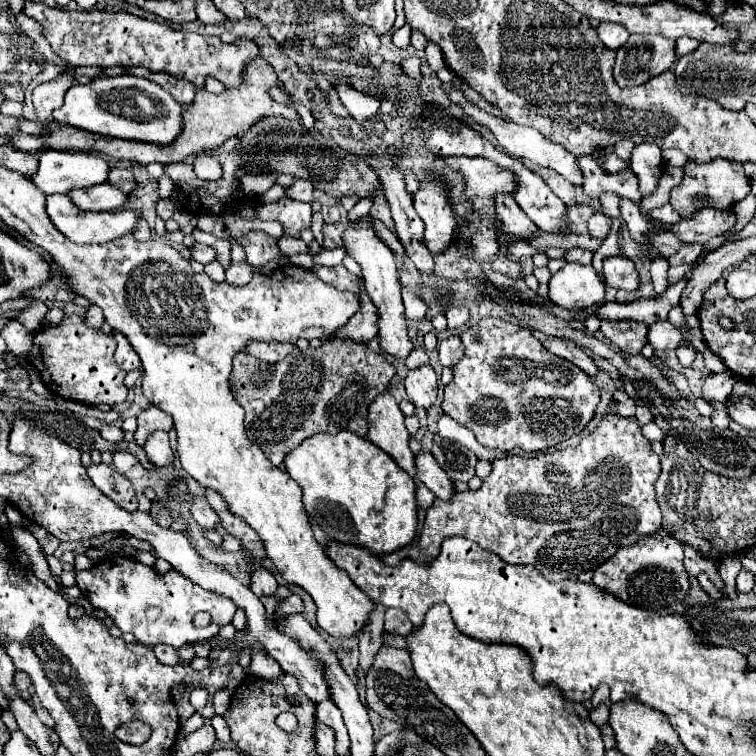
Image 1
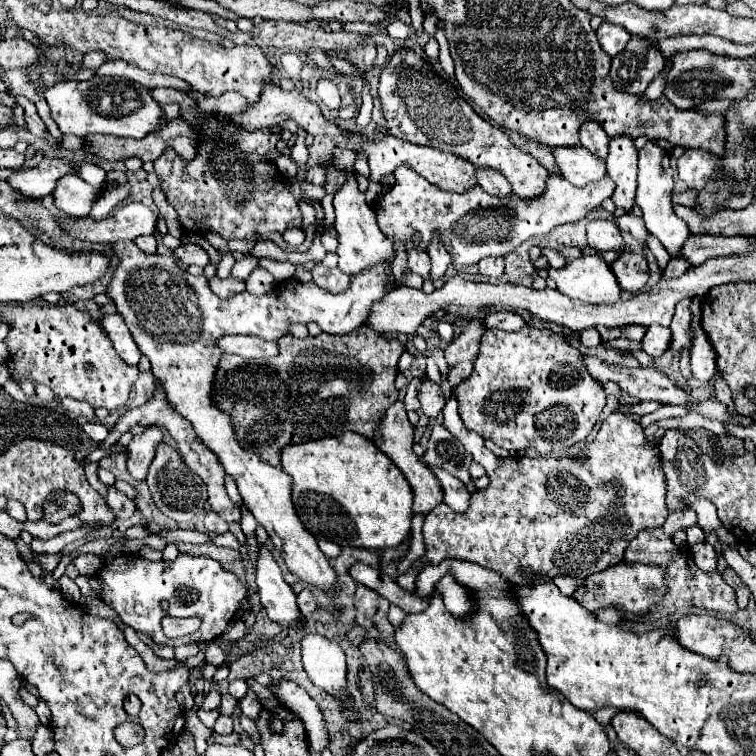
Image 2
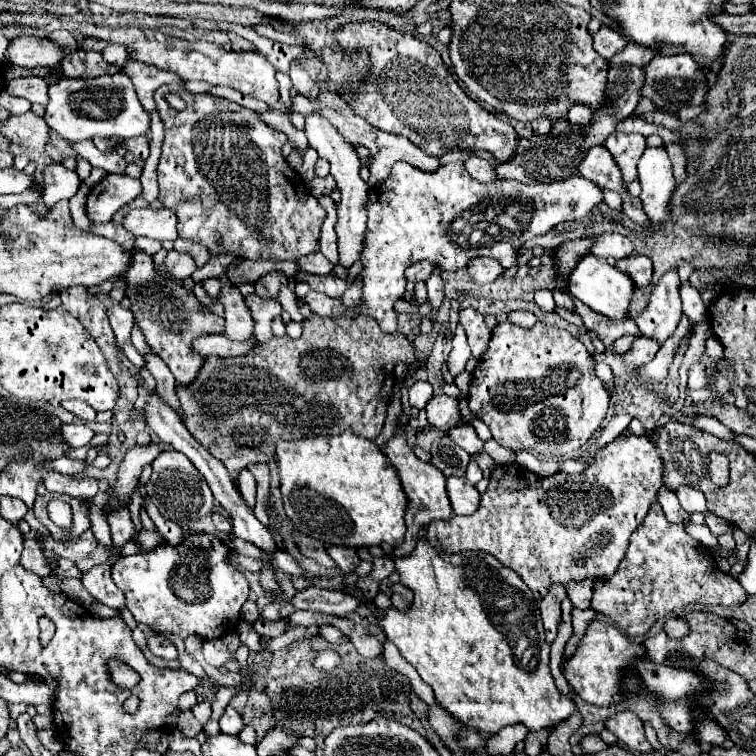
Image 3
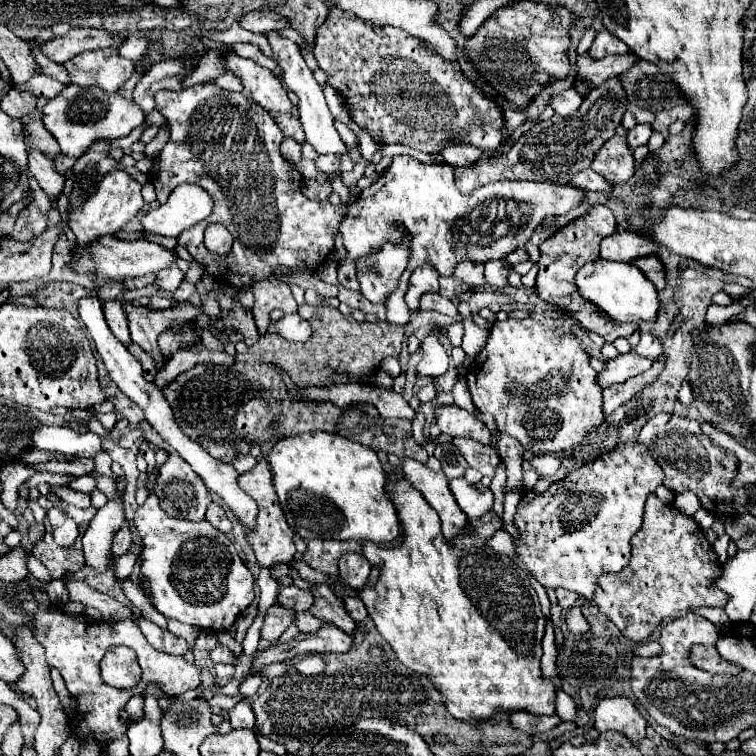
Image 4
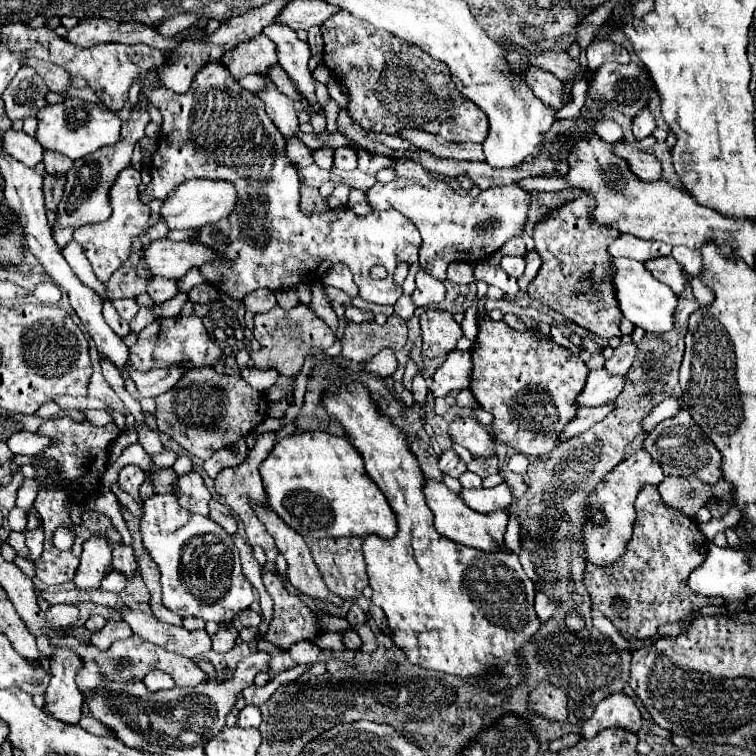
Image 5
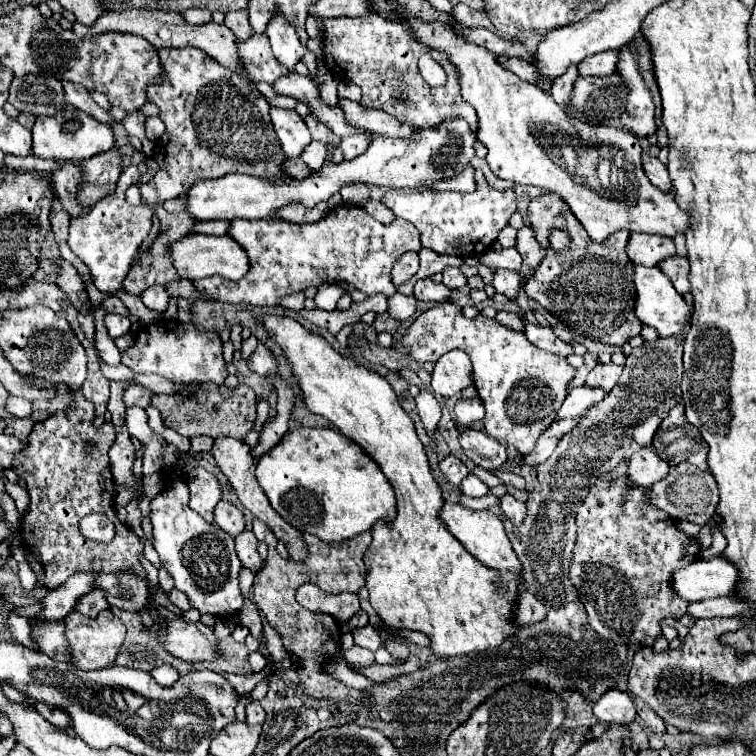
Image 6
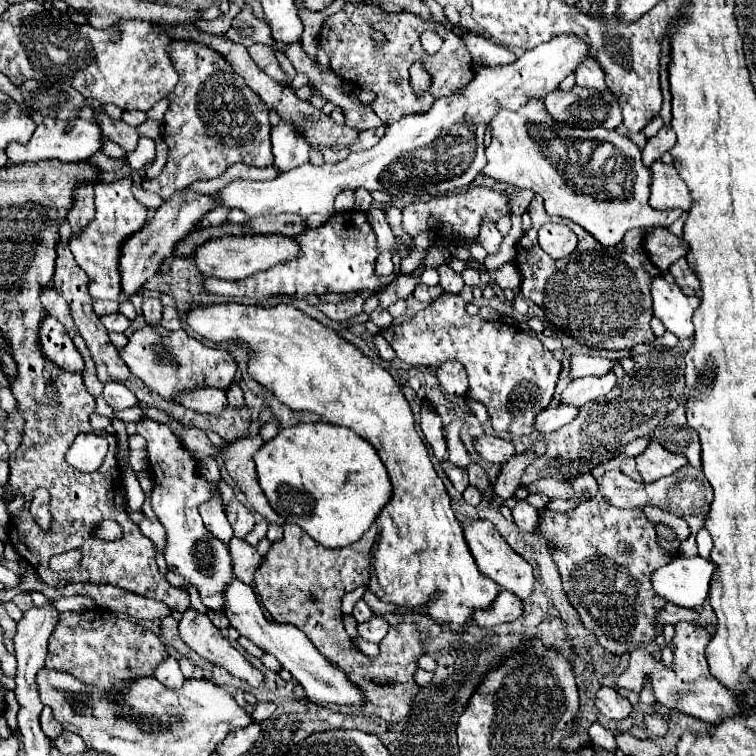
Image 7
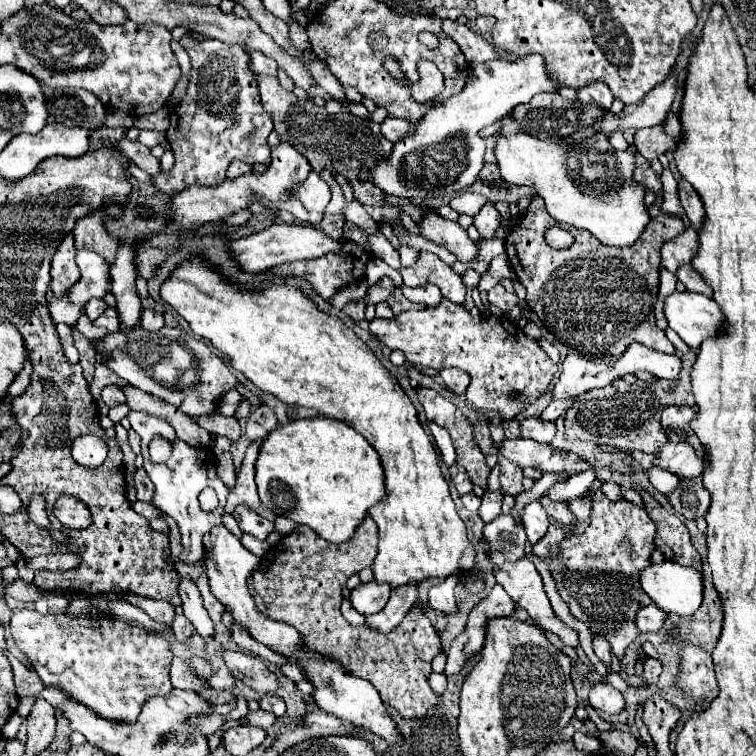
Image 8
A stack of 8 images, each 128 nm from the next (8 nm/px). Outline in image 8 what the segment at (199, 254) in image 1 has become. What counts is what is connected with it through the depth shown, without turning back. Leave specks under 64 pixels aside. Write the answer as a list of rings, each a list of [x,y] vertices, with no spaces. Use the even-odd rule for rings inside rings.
[[[144,310],[144,312],[142,312],[142,328],[156,332],[156,330],[160,330],[162,326],[164,326],[162,314],[158,314],[158,312],[154,312],[154,310]]]

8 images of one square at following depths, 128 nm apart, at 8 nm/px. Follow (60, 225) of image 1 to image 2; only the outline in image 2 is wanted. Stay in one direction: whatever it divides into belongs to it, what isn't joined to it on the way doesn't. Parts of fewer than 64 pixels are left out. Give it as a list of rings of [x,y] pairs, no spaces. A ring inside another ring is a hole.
[[[52,194],[42,198],[44,206],[60,220],[66,222],[66,228],[80,240],[88,242],[118,242],[118,240],[134,240],[138,236],[152,236],[158,232],[156,214],[144,204],[126,204],[110,214],[106,220],[96,222],[92,218],[74,218],[64,216],[56,206]]]

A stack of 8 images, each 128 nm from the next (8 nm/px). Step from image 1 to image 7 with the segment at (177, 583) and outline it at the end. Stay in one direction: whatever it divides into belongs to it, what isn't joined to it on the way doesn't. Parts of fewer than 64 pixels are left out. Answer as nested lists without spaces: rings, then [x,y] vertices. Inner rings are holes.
[[[142,418],[136,422],[136,434],[140,434],[148,446],[148,460],[154,474],[154,490],[152,490],[152,508],[166,528],[166,564],[182,574],[188,582],[192,582],[206,608],[218,610],[224,608],[224,588],[232,580],[232,558],[228,552],[228,546],[220,540],[214,540],[214,536],[204,528],[200,518],[200,504],[204,504],[210,498],[216,498],[216,486],[206,482],[206,478],[198,472],[196,458],[178,442],[178,438],[172,434],[168,424],[160,424],[150,418]]]

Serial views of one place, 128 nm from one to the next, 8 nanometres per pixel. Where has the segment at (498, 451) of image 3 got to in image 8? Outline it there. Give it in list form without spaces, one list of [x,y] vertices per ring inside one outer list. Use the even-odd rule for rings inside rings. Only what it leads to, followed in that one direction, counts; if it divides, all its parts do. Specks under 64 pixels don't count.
[[[524,438],[506,440],[502,444],[496,444],[496,448],[510,462],[514,462],[518,466],[532,466],[532,468],[540,470],[542,474],[574,476],[574,474],[594,468],[594,464],[590,460],[582,460],[582,456],[578,456],[574,452],[556,450],[550,444],[540,444],[536,440],[524,440]]]

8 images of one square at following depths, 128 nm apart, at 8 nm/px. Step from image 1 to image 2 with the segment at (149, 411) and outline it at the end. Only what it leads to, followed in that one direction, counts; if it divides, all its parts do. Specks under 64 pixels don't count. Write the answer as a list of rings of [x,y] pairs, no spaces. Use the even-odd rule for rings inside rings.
[[[148,426],[144,434],[134,436],[132,442],[126,446],[128,452],[128,472],[134,480],[144,480],[148,474],[148,466],[152,462],[152,454],[156,452],[156,446],[162,442],[162,432],[158,426]]]

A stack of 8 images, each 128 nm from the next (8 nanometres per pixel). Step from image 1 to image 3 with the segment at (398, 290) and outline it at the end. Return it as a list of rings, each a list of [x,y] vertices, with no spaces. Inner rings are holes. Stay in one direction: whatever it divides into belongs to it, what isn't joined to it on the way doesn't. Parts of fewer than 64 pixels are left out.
[[[310,114],[306,118],[306,126],[304,132],[308,136],[310,146],[318,152],[320,158],[326,158],[330,162],[330,174],[334,176],[340,192],[342,192],[342,200],[338,204],[338,222],[336,222],[336,234],[338,234],[338,252],[340,252],[340,264],[350,268],[356,260],[358,254],[362,250],[362,240],[364,240],[364,232],[366,232],[366,196],[368,196],[368,184],[358,176],[360,170],[360,160],[356,156],[354,146],[348,146],[348,142],[344,142],[344,138],[340,138],[340,134],[336,130],[332,130],[332,124],[326,118],[320,118],[318,114]]]

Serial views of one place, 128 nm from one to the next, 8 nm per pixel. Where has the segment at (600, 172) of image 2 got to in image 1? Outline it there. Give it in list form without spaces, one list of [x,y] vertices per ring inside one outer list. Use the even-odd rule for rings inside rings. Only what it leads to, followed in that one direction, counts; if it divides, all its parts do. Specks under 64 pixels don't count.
[[[444,84],[444,88],[448,90],[448,94],[450,94],[450,100],[452,102],[458,102],[458,104],[462,104],[464,106],[464,110],[466,110],[466,114],[470,114],[474,120],[478,120],[480,124],[484,124],[486,128],[490,128],[492,130],[492,134],[496,136],[496,140],[500,142],[500,146],[508,152],[508,154],[512,154],[514,158],[522,158],[522,160],[530,160],[530,162],[536,162],[536,164],[540,164],[540,166],[546,166],[546,168],[552,168],[552,170],[556,170],[558,174],[562,174],[568,182],[572,182],[574,186],[582,186],[584,184],[584,174],[582,174],[582,170],[580,170],[580,166],[578,166],[578,162],[576,162],[576,156],[572,156],[568,150],[564,150],[564,146],[560,146],[560,144],[556,144],[556,142],[550,142],[550,140],[546,140],[540,132],[536,132],[534,128],[526,128],[526,126],[518,126],[518,124],[512,124],[512,122],[506,122],[506,120],[502,120],[502,118],[496,118],[496,116],[492,116],[492,114],[486,114],[486,112],[482,112],[482,110],[478,110],[478,108],[474,108],[460,92],[456,92],[450,84]]]

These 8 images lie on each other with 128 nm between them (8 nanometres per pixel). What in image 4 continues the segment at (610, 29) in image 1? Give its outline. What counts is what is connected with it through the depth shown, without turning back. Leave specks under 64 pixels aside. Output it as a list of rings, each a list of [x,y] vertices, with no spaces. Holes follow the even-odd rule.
[[[598,32],[590,50],[588,50],[590,58],[594,58],[594,60],[610,56],[610,54],[620,56],[620,54],[628,54],[628,52],[630,52],[628,46],[624,42],[620,42],[616,36],[612,36],[610,32]]]

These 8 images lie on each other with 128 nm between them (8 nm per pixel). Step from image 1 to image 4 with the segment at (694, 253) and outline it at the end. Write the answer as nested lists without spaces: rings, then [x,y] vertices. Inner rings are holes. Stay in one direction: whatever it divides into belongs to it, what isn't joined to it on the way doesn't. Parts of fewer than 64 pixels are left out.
[[[642,334],[642,340],[638,346],[632,348],[634,354],[640,354],[640,356],[646,356],[646,358],[658,358],[662,354],[662,344],[656,336],[650,336],[650,334]]]

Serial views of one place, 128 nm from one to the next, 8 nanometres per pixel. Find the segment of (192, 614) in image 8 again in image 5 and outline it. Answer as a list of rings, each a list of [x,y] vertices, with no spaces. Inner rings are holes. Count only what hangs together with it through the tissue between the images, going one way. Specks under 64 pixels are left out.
[[[130,608],[122,610],[122,620],[130,624],[134,634],[172,654],[194,658],[210,652],[210,636],[206,630],[190,632],[184,626],[166,624],[160,622],[154,614],[142,614]]]

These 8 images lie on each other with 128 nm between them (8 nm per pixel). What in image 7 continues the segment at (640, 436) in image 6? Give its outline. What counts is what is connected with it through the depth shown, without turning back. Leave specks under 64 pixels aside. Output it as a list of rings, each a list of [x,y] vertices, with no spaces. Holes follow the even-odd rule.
[[[640,438],[640,440],[634,440],[634,442],[630,442],[630,444],[626,444],[626,446],[622,446],[620,450],[618,450],[618,454],[626,454],[626,456],[638,456],[646,446],[648,446],[648,438]]]

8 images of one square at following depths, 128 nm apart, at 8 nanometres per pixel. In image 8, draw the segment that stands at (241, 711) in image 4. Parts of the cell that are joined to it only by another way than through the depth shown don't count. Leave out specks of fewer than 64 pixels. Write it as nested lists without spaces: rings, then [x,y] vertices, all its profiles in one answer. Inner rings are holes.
[[[264,696],[264,698],[260,700],[260,708],[262,708],[262,710],[268,710],[268,712],[272,712],[272,714],[276,714],[276,716],[282,716],[282,714],[286,712],[286,704],[284,704],[284,700],[278,698],[278,696]]]

